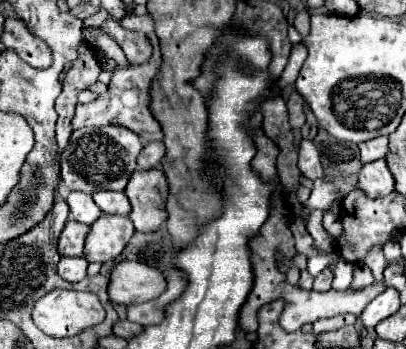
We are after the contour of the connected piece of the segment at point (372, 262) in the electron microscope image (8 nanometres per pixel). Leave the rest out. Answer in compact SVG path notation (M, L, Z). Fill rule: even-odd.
M380 246L380 248L372 248L370 256L366 256L366 260L362 260L362 264L366 264L366 266L374 272L376 282L382 280L382 272L384 272L384 268L386 268L386 258L384 258L384 254L382 254L382 246Z

